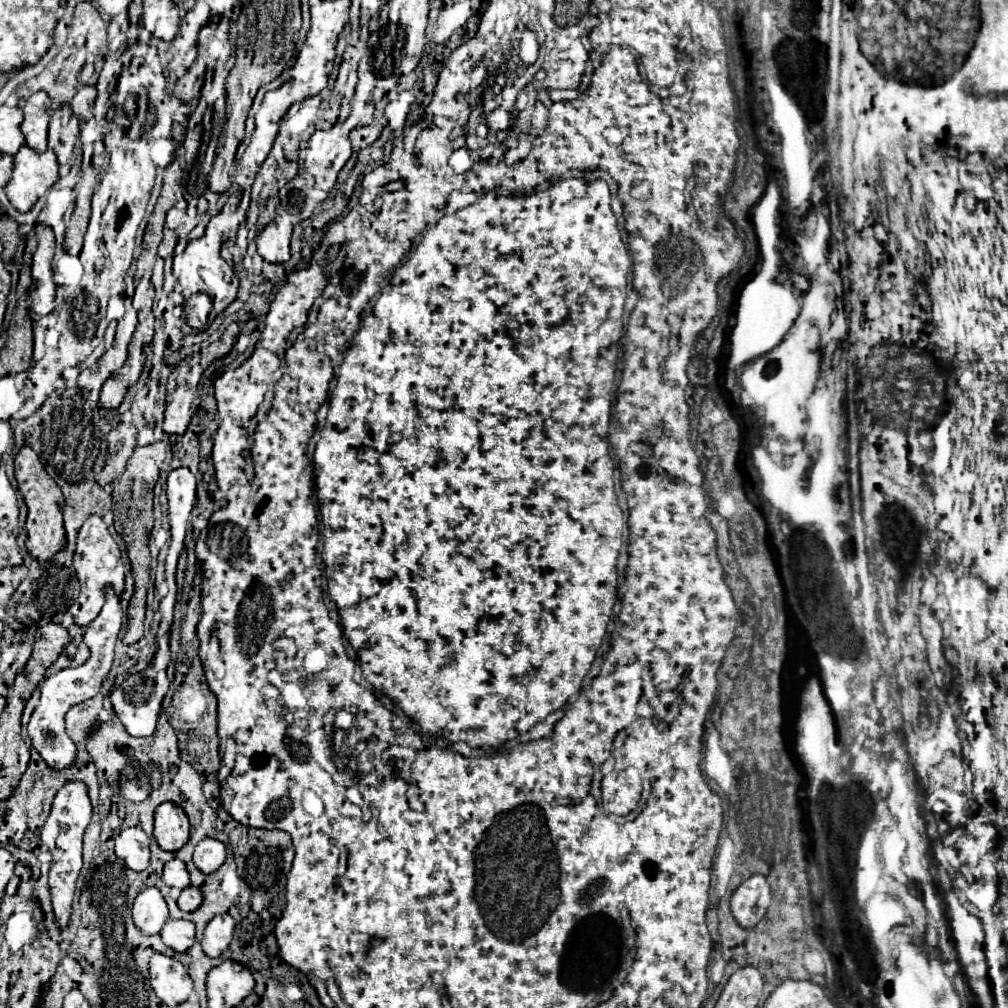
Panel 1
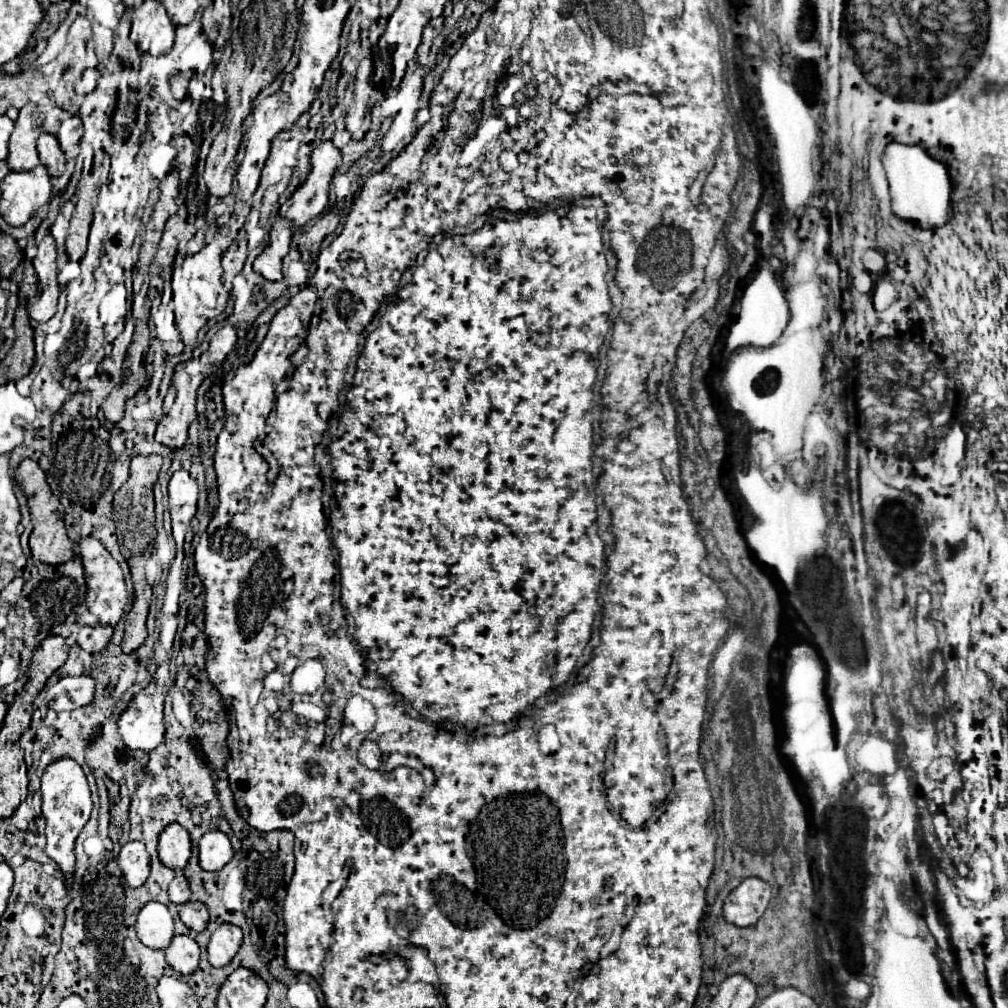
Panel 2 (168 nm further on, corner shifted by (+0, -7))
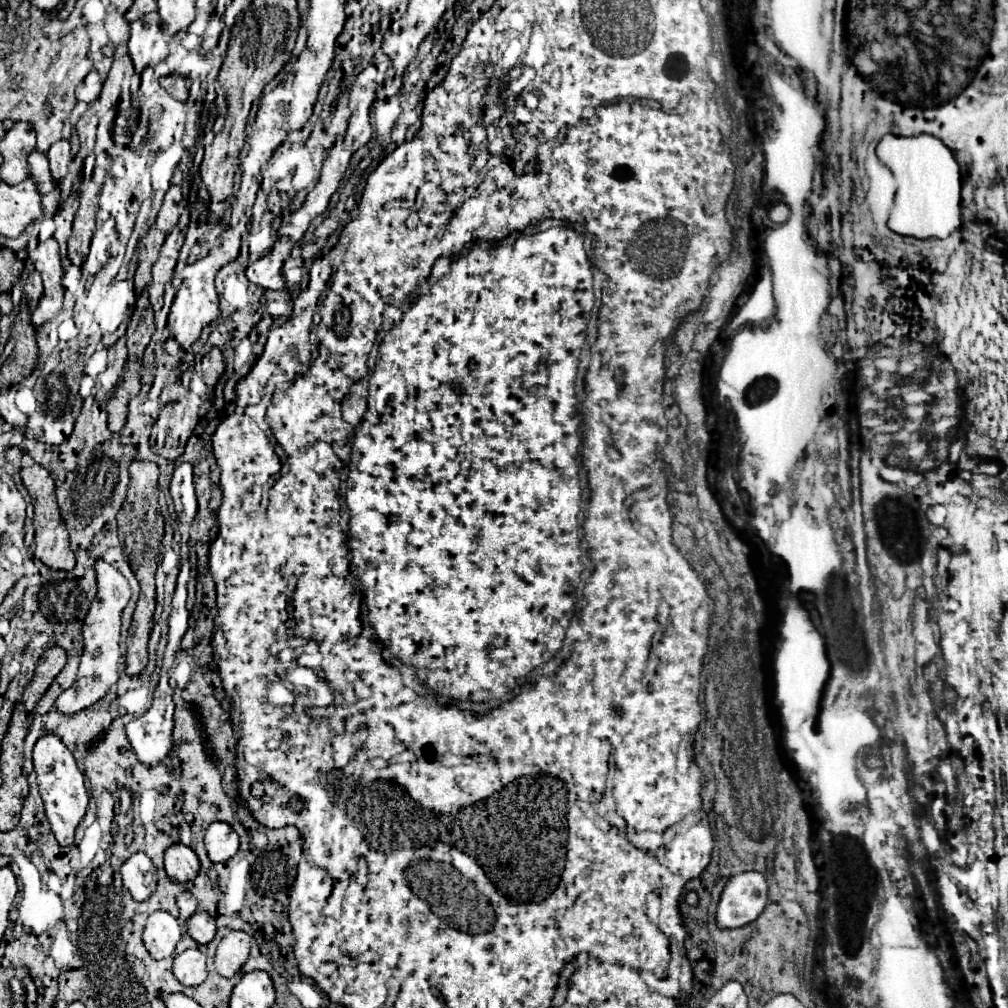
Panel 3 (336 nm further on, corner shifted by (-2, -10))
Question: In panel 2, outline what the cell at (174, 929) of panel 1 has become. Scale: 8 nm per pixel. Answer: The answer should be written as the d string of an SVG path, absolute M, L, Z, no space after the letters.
M174 936L166 948L166 962L182 976L192 974L200 962L200 948L190 936Z

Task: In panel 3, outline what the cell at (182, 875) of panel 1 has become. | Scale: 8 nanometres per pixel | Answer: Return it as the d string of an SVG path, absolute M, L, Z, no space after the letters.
M182 891L182 893L176 897L176 903L178 903L178 909L180 909L180 917L182 917L182 919L188 919L190 915L196 913L198 901L196 901L196 897L194 897L190 891Z

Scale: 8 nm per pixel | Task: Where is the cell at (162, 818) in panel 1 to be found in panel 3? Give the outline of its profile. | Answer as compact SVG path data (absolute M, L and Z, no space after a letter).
M174 843L166 849L166 873L174 883L188 883L198 875L200 861L196 853L180 843Z

